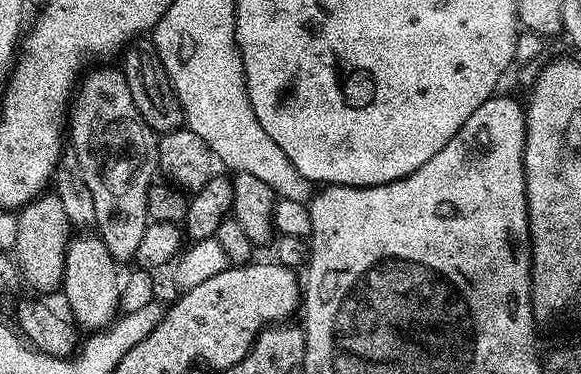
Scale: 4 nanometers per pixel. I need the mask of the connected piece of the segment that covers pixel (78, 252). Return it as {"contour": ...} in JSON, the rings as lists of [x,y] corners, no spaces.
{"contour":[[[76,234],[69,239],[68,249],[66,250],[66,262],[64,263],[64,283],[62,293],[64,300],[68,303],[71,319],[81,328],[92,328],[88,330],[103,330],[112,321],[117,319],[120,307],[120,294],[122,287],[122,276],[116,273],[118,261],[112,257],[110,250],[106,250],[106,242],[100,240],[96,234]]]}

